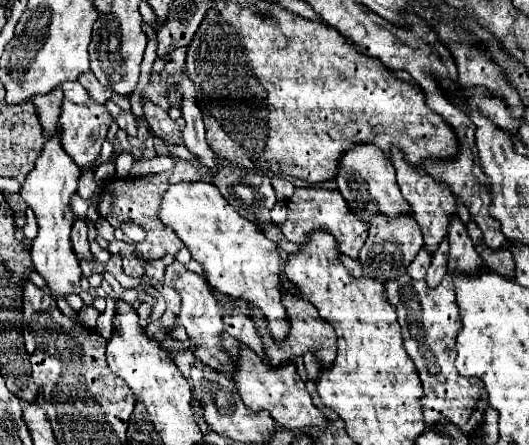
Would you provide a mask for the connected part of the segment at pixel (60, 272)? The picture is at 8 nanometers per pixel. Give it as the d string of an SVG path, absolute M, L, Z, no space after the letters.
M55 130L53 136L47 138L41 154L35 160L35 168L29 172L19 192L21 198L33 208L39 224L39 234L31 244L31 260L35 264L35 270L47 280L47 286L53 292L53 296L67 296L81 292L79 258L71 244L71 226L77 216L69 208L69 200L77 192L79 176L81 176L79 166L61 148L61 134Z

